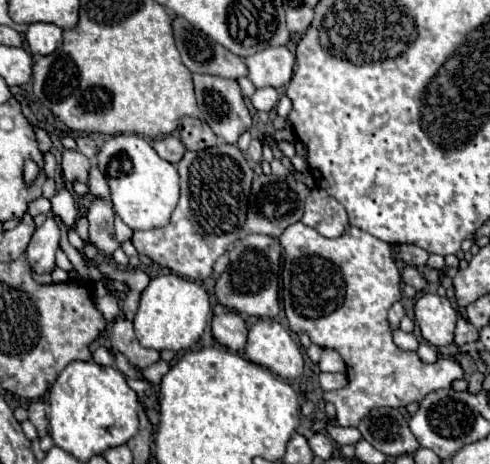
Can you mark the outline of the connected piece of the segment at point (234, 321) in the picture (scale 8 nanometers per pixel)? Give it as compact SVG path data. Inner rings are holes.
M221 314L221 316L213 316L213 336L219 344L223 344L225 348L239 352L245 348L247 342L247 324L239 314Z

